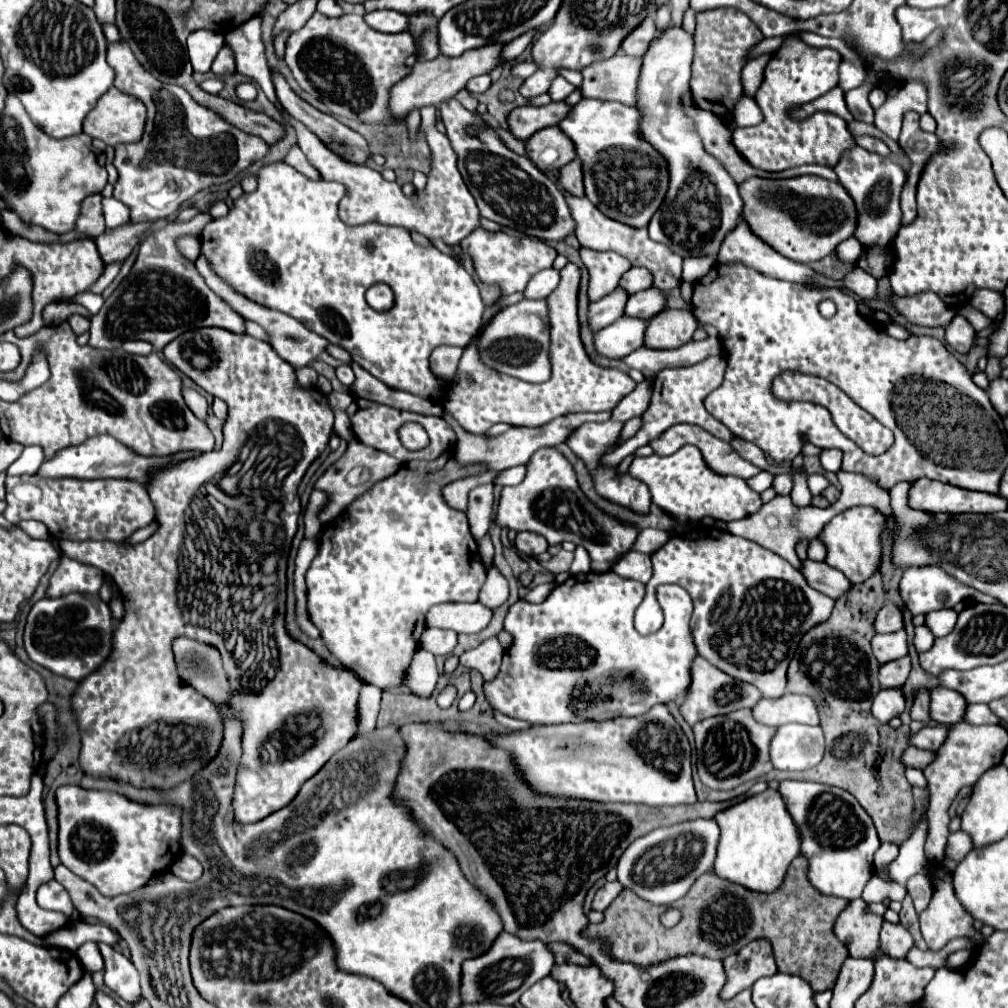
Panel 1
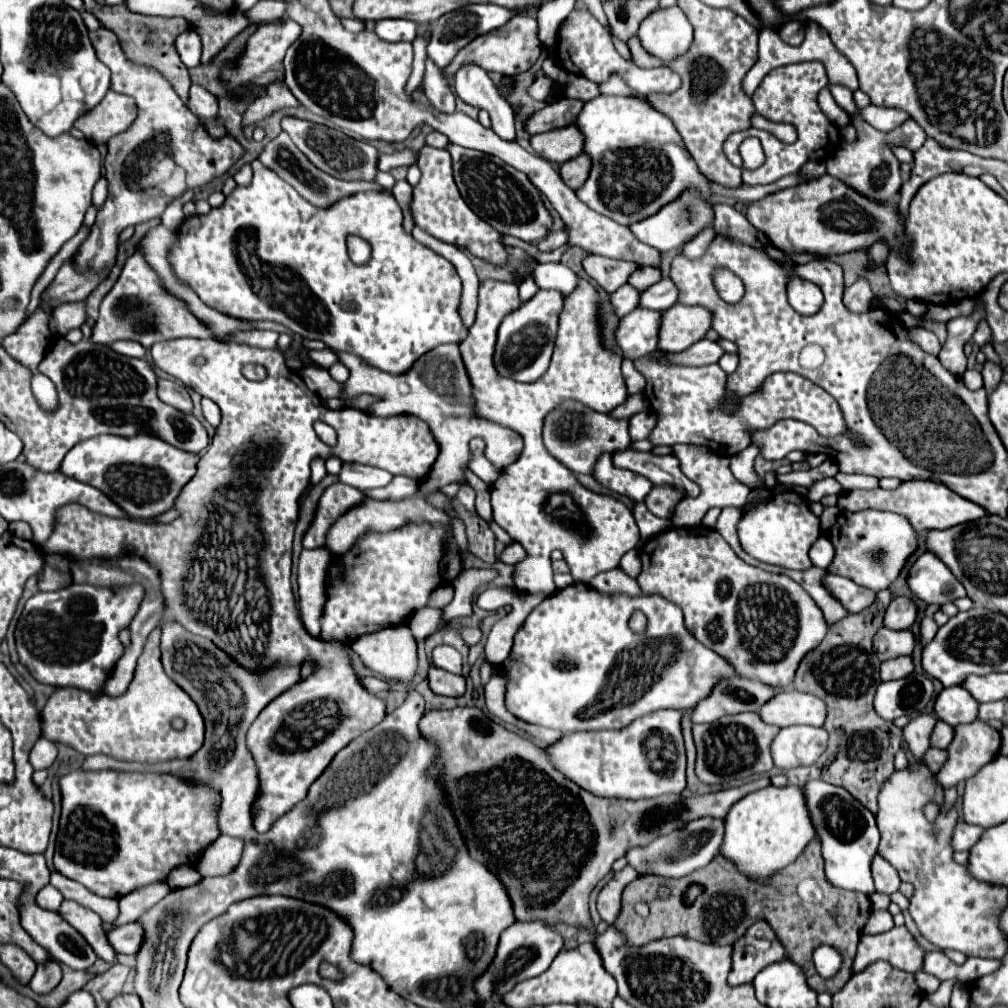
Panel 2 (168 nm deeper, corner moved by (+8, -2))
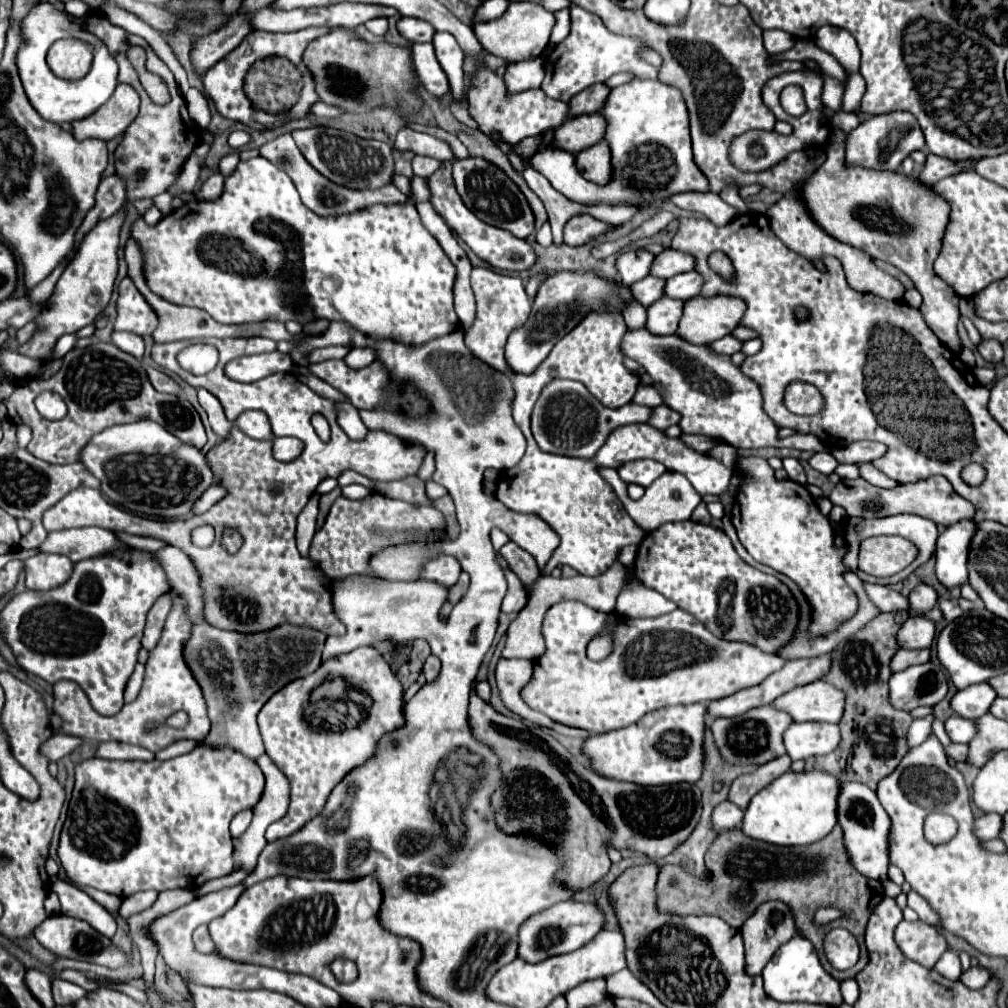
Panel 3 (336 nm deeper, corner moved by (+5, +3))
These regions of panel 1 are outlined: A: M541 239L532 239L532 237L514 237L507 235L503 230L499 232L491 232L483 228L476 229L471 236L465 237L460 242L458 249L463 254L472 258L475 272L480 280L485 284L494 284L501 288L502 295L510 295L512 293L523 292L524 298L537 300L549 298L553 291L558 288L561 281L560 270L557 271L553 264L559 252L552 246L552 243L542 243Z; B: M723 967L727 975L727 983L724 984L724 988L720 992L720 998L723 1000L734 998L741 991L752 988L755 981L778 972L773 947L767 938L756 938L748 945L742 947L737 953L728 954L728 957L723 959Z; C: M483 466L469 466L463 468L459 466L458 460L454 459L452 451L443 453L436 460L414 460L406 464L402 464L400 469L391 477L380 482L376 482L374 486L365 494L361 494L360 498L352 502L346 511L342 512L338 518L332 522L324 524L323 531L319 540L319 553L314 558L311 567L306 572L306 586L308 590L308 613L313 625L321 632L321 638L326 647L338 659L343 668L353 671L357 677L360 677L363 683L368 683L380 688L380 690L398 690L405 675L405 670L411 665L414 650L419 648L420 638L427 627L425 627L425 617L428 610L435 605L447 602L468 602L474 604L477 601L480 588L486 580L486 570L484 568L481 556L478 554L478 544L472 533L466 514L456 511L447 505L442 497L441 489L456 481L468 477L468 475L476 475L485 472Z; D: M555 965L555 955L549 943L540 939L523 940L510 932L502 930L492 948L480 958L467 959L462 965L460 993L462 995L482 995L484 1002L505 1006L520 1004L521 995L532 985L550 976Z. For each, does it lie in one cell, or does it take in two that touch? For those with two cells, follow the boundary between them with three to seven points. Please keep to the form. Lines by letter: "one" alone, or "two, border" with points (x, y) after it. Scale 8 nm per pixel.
A: two, border (552, 267), (539, 270), (527, 283), (523, 292)
B: one
C: one
D: one

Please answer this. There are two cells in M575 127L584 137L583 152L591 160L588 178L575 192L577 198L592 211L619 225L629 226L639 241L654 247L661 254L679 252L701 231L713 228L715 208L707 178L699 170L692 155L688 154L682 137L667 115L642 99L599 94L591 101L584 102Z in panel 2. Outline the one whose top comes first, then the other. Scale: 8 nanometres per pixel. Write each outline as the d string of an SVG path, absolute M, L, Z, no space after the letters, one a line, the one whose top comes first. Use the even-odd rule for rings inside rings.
M599 94L584 102L575 127L584 137L583 152L591 160L588 178L575 192L592 211L629 226L656 214L688 188L696 188L711 200L713 194L707 178L688 154L672 121L649 102Z
M688 188L688 190L685 190L680 196L674 199L673 202L660 208L656 214L629 225L629 229L632 230L632 234L639 241L654 247L661 254L664 252L679 252L684 245L691 242L701 231L713 228L715 208L712 201L712 199L708 200L708 198L704 198L696 188Z

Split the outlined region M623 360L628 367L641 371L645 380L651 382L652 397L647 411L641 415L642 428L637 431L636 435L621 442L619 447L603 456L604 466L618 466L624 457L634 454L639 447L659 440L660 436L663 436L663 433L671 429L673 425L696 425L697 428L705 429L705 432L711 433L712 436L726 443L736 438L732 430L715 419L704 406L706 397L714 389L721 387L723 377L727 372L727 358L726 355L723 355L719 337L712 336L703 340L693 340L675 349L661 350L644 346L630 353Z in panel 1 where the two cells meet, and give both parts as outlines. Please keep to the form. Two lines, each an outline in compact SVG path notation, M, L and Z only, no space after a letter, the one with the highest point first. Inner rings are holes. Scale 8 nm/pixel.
M707 337L703 340L693 340L675 349L651 349L643 347L636 349L623 358L626 365L641 371L645 380L652 382L655 375L663 369L684 368L705 361L708 357L723 355L719 337Z
M717 355L708 357L704 362L699 361L695 365L677 369L663 369L663 371L656 374L655 379L651 382L653 391L650 406L641 415L642 428L637 431L636 435L621 442L619 447L603 456L604 466L618 466L624 457L634 454L639 447L651 444L654 440L659 440L660 436L663 436L663 433L671 429L673 425L696 425L697 428L705 429L705 432L711 433L717 439L726 441L726 443L732 442L736 435L732 433L731 429L728 429L728 426L715 419L704 406L706 397L714 389L721 387L727 367L726 355Z

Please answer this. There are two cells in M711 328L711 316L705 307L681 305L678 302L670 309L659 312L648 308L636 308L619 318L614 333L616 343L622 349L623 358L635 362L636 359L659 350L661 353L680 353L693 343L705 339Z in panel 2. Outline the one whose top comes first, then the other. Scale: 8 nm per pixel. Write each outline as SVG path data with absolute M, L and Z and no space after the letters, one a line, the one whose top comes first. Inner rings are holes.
M676 302L660 318L657 350L661 353L680 353L693 343L705 339L710 328L711 316L705 307Z
M636 308L619 318L614 339L622 349L623 358L635 362L636 359L657 351L662 316L663 312Z

